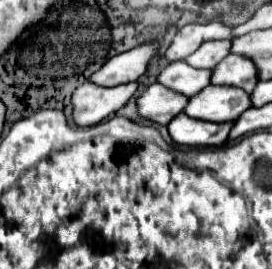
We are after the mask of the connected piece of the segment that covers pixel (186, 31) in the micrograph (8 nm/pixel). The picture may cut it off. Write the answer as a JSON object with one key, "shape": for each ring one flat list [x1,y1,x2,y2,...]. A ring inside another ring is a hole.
{"shape":[[219,21,189,23,189,25,181,27,177,31,177,35,173,37,171,45,165,51,165,59,167,61,185,59,193,51,197,51,203,41,209,41,209,39,229,39,229,37,231,37,231,27,227,27,227,25,219,23]]}

